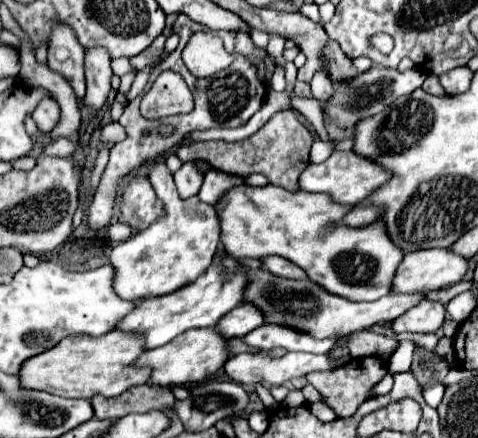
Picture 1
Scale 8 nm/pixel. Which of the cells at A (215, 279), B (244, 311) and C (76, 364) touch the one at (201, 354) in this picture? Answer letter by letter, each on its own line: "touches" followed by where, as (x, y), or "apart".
A: touches (178, 335)
B: touches (220, 334)
C: touches (141, 367)

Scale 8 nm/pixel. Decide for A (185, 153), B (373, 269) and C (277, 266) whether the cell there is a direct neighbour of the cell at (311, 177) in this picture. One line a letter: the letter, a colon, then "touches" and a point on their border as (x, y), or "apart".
A: touches (299, 175)
B: touches (326, 194)
C: apart

